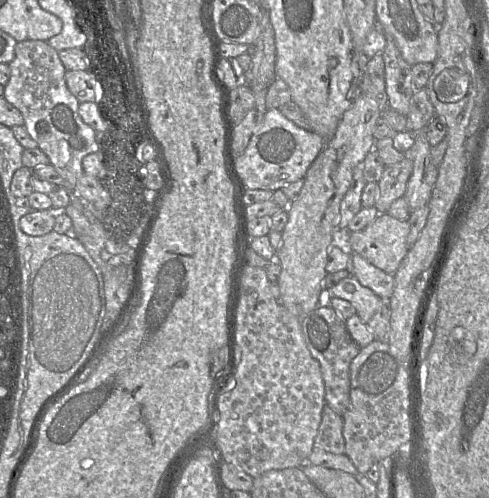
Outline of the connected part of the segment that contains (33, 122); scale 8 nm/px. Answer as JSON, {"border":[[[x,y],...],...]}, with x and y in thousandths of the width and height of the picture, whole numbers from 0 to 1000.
{"border":[[[49,80],[33,88],[31,112],[18,127],[20,157],[8,173],[10,199],[41,221],[49,253],[100,317],[102,329],[135,361],[149,384],[157,361],[172,349],[168,319],[202,303],[196,267],[162,231],[162,203],[137,175],[135,139],[112,100],[92,80]]]}

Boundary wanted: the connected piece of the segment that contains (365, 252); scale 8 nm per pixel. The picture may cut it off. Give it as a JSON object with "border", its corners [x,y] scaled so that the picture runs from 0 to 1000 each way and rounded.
{"border":[[[775,428],[746,458],[718,464],[714,488],[722,506],[789,548],[806,550],[836,502],[834,442]]]}

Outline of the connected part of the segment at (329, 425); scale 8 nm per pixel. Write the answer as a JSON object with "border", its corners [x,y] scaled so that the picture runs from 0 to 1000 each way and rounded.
{"border":[[[671,811],[658,823],[658,841],[642,884],[642,898],[652,898],[683,912],[706,910],[706,884],[699,869],[701,837]]]}

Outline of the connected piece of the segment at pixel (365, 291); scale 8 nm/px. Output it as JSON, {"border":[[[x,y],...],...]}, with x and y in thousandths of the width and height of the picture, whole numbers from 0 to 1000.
{"border":[[[722,554],[697,560],[677,580],[669,580],[679,596],[691,596],[718,606],[728,620],[728,631],[751,649],[767,629],[779,596],[757,578],[746,576]]]}

